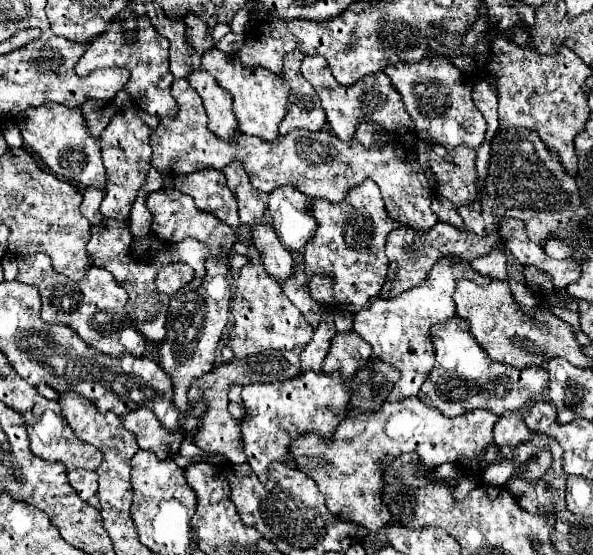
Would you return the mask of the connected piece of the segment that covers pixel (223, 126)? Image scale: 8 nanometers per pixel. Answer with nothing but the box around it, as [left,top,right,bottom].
[188,69,238,141]

